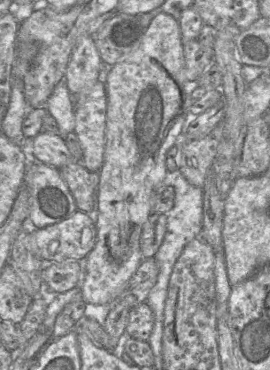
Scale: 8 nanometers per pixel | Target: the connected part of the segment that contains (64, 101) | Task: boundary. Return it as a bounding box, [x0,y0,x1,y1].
[44,79,75,136]

